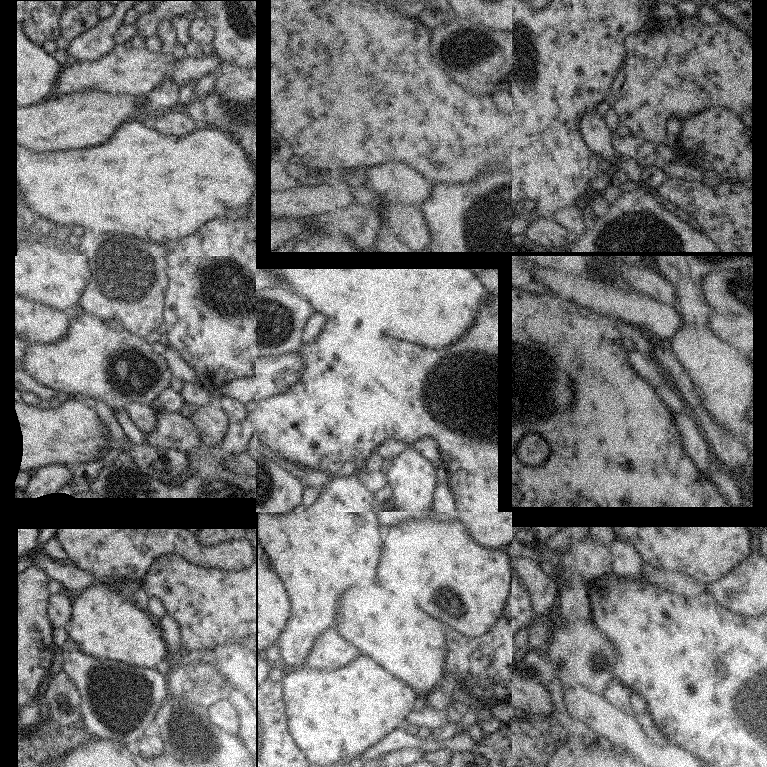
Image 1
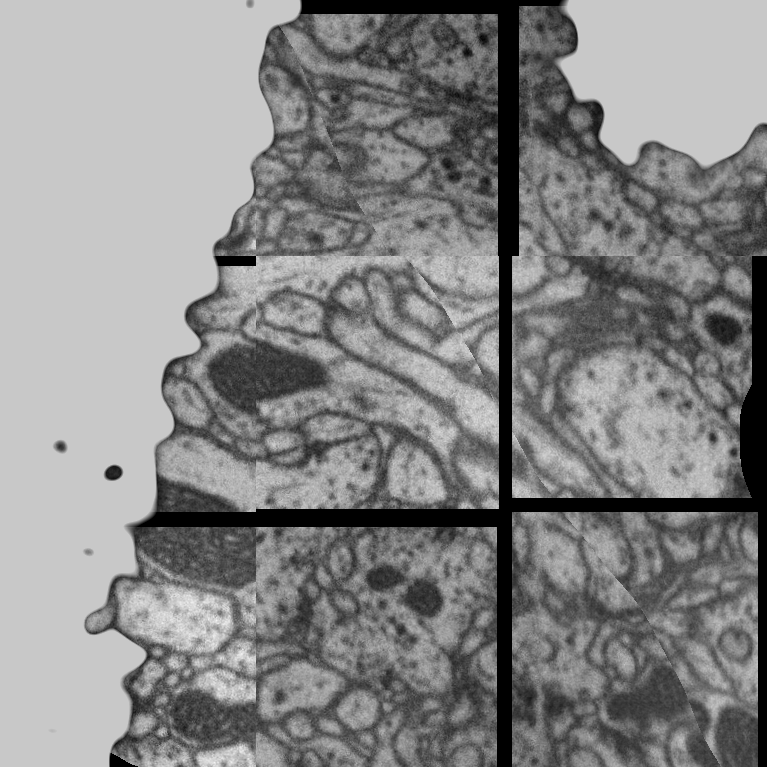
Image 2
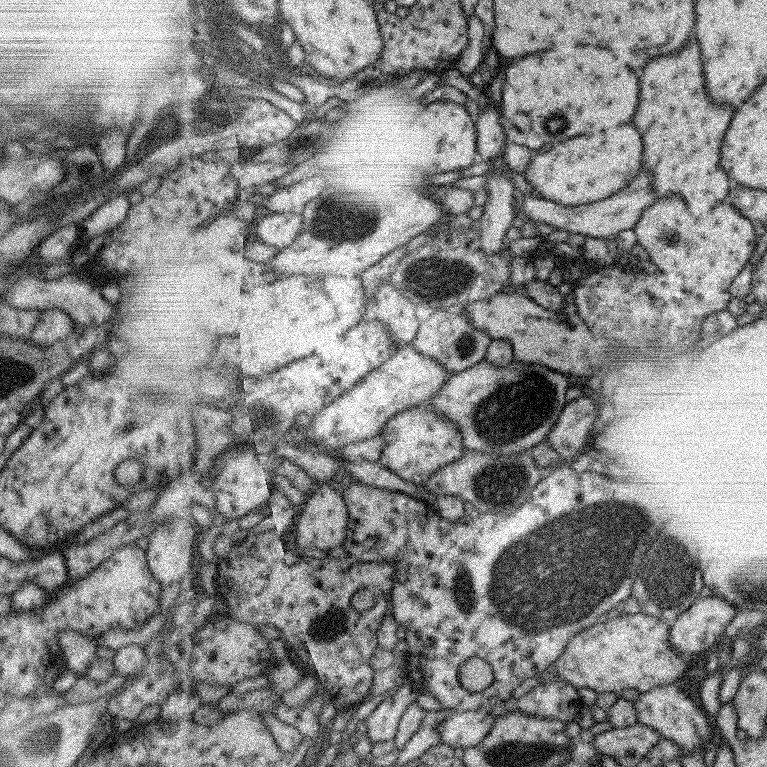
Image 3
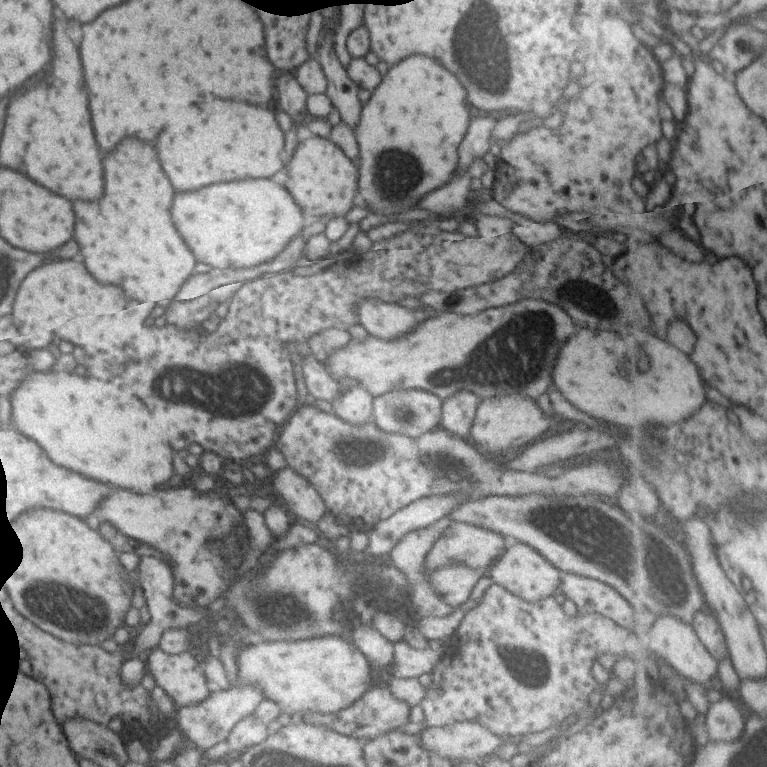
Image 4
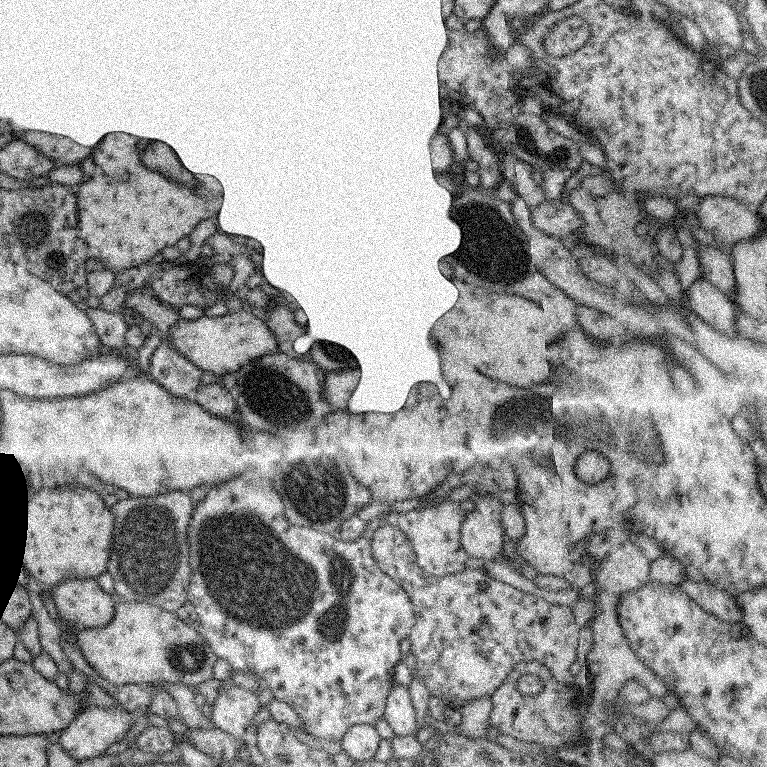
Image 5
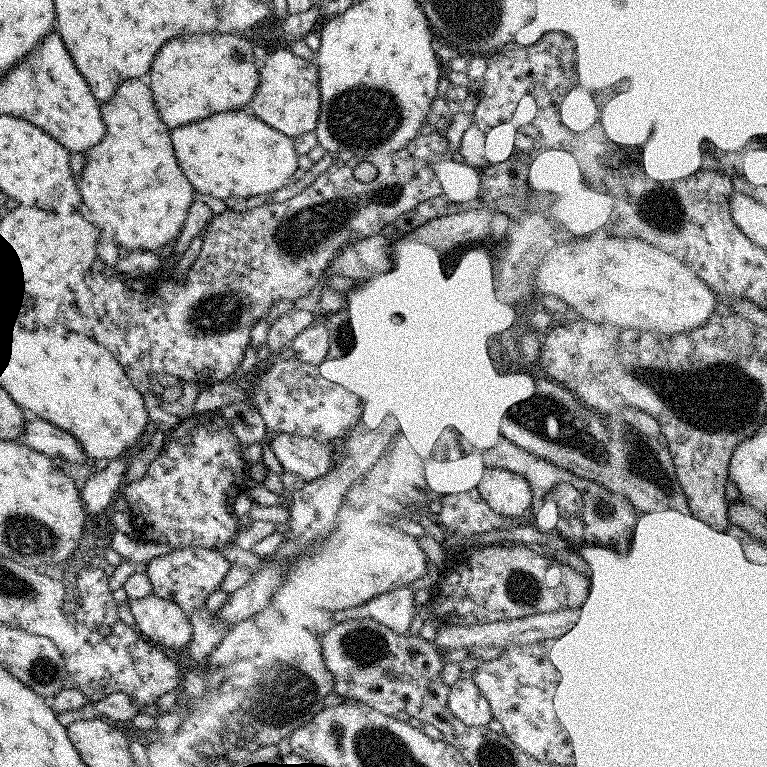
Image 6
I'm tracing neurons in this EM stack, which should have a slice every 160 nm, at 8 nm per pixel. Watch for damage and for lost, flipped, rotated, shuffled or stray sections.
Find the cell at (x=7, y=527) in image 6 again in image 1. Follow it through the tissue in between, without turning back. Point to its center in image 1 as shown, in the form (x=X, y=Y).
(x=46, y=265)

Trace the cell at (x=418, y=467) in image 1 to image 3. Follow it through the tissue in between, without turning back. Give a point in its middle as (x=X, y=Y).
(x=323, y=525)

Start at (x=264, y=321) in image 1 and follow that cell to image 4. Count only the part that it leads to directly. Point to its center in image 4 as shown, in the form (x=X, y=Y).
(x=412, y=413)

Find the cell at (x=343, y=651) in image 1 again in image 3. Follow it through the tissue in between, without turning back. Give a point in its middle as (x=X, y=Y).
(x=605, y=219)

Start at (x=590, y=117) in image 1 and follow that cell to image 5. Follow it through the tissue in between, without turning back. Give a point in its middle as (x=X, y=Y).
(x=399, y=715)

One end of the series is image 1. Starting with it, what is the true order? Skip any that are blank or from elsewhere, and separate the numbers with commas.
1, 5, 3, 2, 4, 6

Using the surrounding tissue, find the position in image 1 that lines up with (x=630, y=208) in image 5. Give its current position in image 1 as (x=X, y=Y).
(x=338, y=186)

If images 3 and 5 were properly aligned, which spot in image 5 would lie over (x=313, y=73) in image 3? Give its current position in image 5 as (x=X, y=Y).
(x=522, y=60)

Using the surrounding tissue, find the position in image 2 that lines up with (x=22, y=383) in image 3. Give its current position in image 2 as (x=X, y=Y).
(x=675, y=323)

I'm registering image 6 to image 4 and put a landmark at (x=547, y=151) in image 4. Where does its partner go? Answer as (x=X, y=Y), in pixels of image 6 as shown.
(x=529, y=60)

